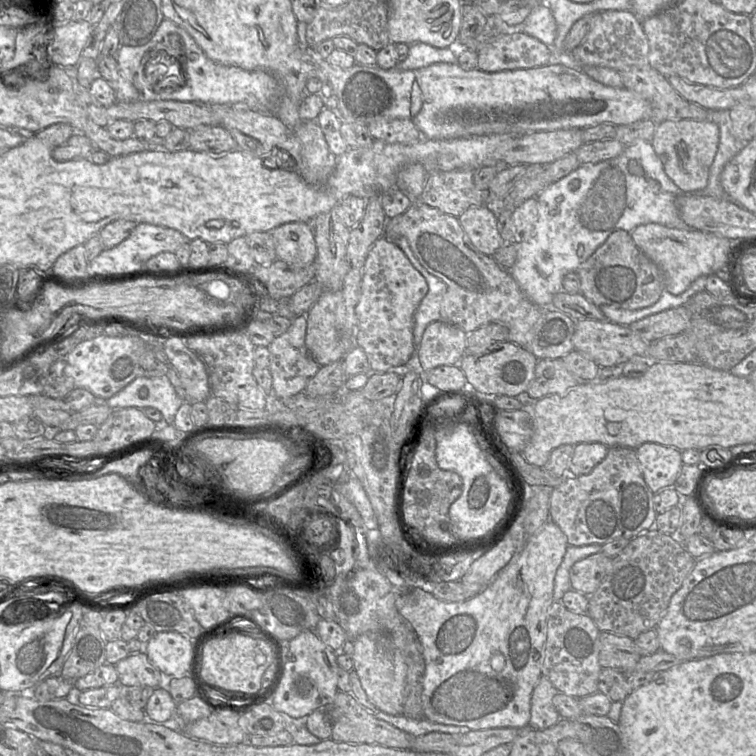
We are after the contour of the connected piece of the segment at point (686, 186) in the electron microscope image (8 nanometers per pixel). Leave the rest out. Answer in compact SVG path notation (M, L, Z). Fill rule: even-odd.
M666 120L657 124L651 140L665 173L682 193L695 193L705 189L718 143L719 127L711 120Z

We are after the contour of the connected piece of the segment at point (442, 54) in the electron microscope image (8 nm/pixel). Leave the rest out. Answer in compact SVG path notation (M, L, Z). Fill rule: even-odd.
M418 42L410 45L408 56L397 64L402 70L416 70L435 63L458 64L458 51L455 44L447 48L437 48L426 43Z

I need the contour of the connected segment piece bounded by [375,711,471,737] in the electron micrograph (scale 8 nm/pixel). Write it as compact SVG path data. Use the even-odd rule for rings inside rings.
M377 711L375 716L414 737L423 736L431 732L464 734L465 732L471 731L464 726L433 723L426 719L412 719L405 715L390 715L382 711Z

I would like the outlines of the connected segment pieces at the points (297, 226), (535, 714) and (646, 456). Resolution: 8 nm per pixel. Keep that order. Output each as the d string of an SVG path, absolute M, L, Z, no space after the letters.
M290 222L261 232L272 234L277 259L293 267L307 267L314 263L317 246L312 222Z
M543 675L533 689L531 696L530 720L528 726L544 730L555 725L560 719L553 698L558 693L554 685Z
M644 443L636 449L644 480L653 493L674 486L684 464L681 452L655 443Z

